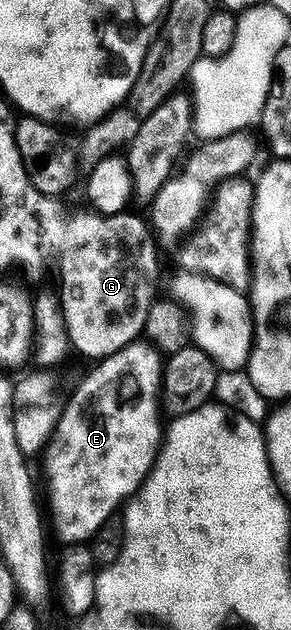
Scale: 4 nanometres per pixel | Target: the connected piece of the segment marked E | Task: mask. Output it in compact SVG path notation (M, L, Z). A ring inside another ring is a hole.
M137 339L130 342L126 347L119 349L114 355L97 360L96 365L80 382L76 385L76 390L72 393L72 398L64 407L64 411L60 411L58 420L54 426L54 432L46 445L46 454L48 458L44 461L44 469L48 472L48 505L52 508L52 521L50 517L50 525L56 528L56 533L62 540L68 541L64 543L88 543L95 538L96 532L103 527L108 521L113 520L112 513L121 508L131 498L132 494L140 488L141 481L148 477L148 471L152 468L152 464L156 462L158 446L162 441L162 429L156 422L156 409L158 413L158 390L161 388L164 380L164 361L161 360L160 350L149 345L147 340Z

